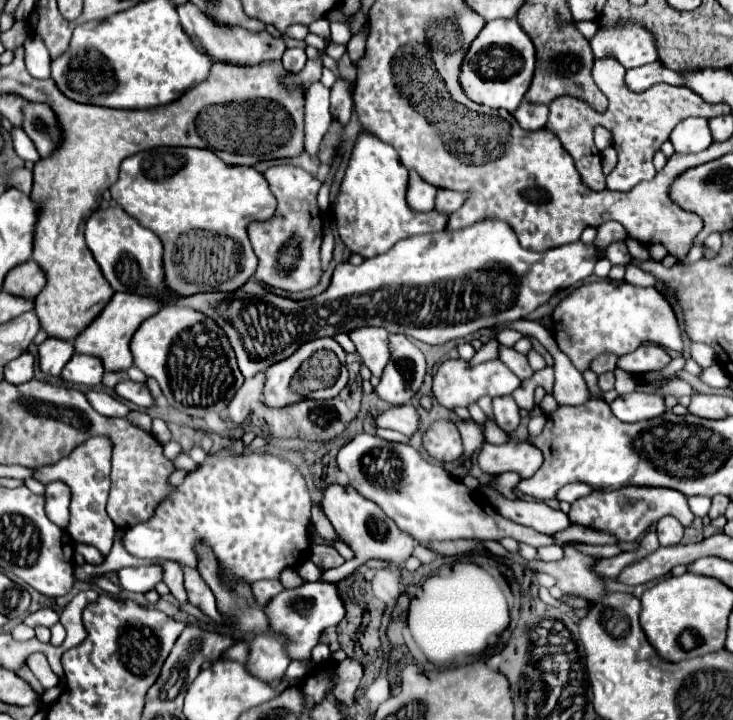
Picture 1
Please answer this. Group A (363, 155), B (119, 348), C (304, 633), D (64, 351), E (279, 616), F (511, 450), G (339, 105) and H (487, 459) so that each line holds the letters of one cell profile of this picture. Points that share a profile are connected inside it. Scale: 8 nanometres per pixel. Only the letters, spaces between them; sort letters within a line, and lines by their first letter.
A
B
C E
D
F H
G

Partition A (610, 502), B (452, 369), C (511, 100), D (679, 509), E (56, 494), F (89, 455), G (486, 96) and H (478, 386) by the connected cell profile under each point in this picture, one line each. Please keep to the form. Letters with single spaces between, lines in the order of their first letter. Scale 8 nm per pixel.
A D
B H
C G
E
F

